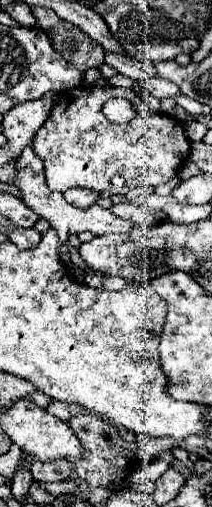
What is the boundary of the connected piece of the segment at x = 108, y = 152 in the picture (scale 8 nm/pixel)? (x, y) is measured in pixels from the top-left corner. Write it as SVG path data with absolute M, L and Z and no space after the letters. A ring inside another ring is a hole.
M77 86L77 90L65 90L65 94L59 94L55 106L49 112L49 118L33 138L33 152L45 164L45 178L47 178L49 190L67 192L69 188L89 188L97 192L107 190L111 194L127 194L127 190L137 186L159 186L169 182L177 174L177 168L183 164L189 152L189 142L183 134L183 124L179 120L175 120L169 114L155 112L145 104L137 102L135 96L133 98L129 96L127 88ZM117 96L129 100L137 112L135 118L127 124L113 124L101 112L103 104L109 98L117 98Z

